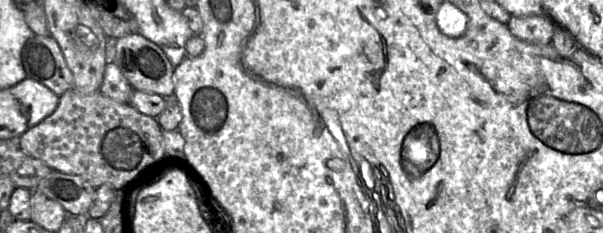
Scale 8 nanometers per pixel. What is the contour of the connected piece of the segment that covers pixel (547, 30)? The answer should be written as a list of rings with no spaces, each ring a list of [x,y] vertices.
[[[511,16],[506,24],[510,32],[525,42],[549,44],[555,30],[551,20],[542,16]]]

